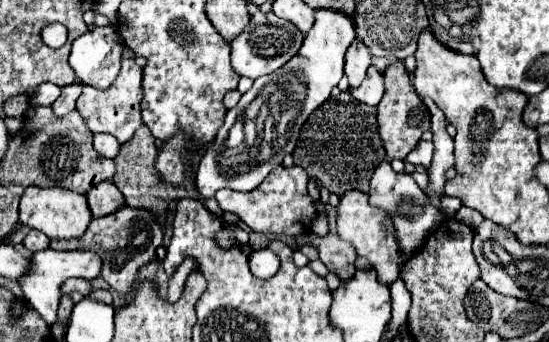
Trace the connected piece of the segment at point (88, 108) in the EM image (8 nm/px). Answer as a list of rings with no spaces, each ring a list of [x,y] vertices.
[[[122,59],[120,75],[116,77],[116,81],[112,83],[110,89],[100,91],[100,89],[84,85],[84,91],[78,97],[78,111],[84,117],[84,121],[92,133],[110,133],[120,143],[126,143],[128,139],[132,139],[136,129],[142,125],[142,115],[140,115],[142,97],[144,97],[142,67],[138,67],[134,63],[134,59]]]

